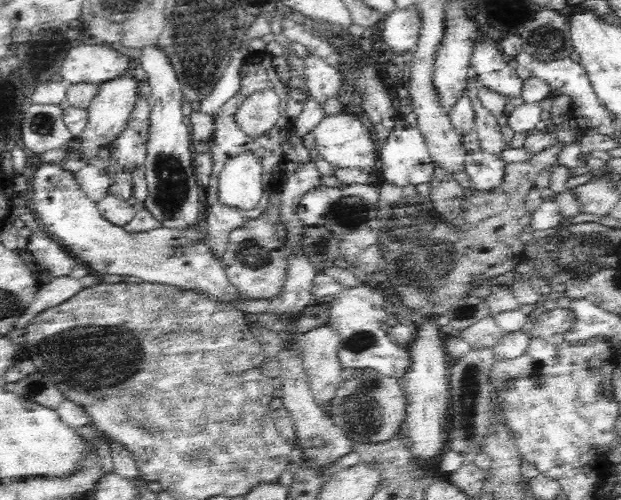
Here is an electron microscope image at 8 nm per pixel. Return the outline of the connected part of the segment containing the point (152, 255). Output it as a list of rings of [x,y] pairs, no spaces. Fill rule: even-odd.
[[[57,164],[39,166],[32,183],[30,207],[46,226],[47,235],[67,249],[76,261],[91,265],[89,271],[95,275],[135,275],[145,283],[207,292],[228,305],[243,297],[230,283],[223,266],[205,244],[207,234],[197,228],[191,227],[187,231],[158,228],[127,232],[124,227],[105,220],[99,214],[96,204],[79,188],[74,173]]]

